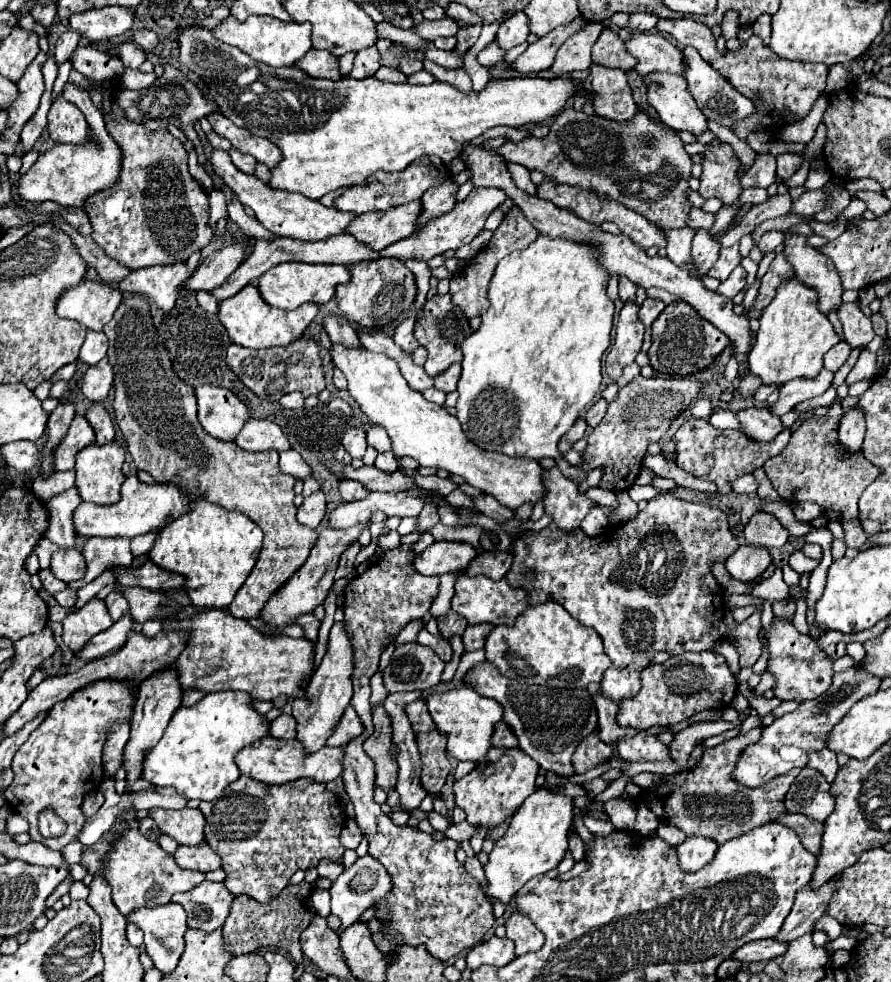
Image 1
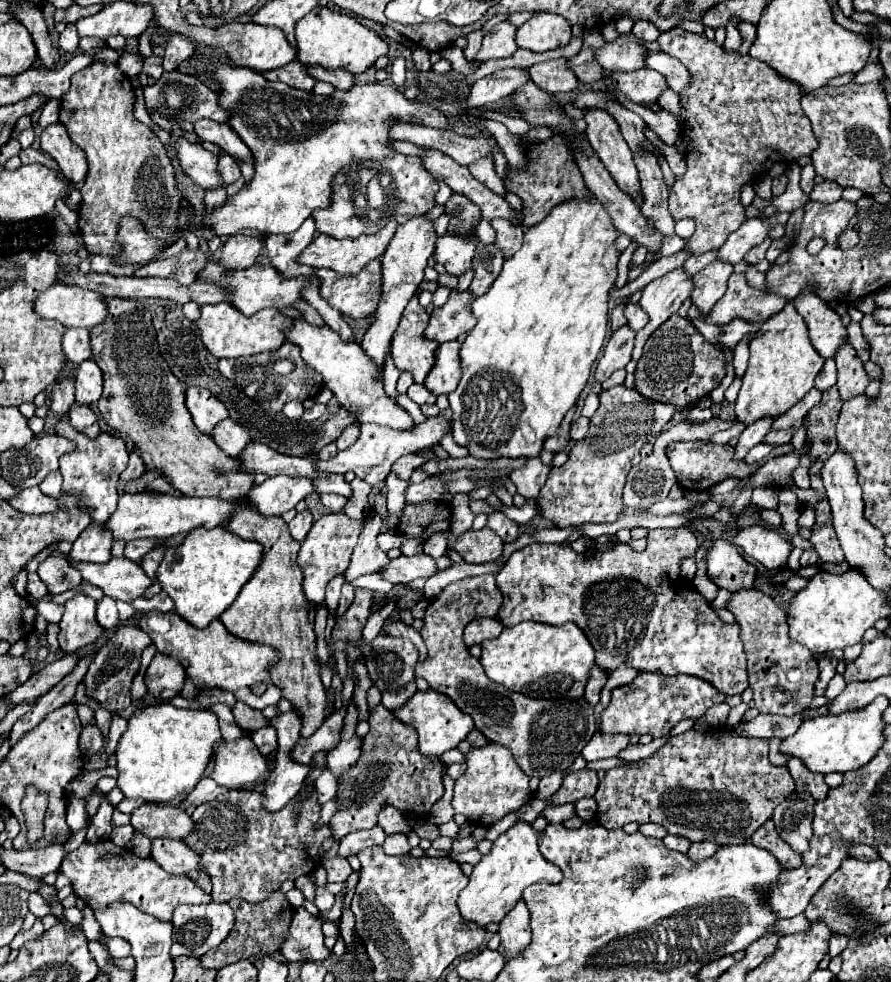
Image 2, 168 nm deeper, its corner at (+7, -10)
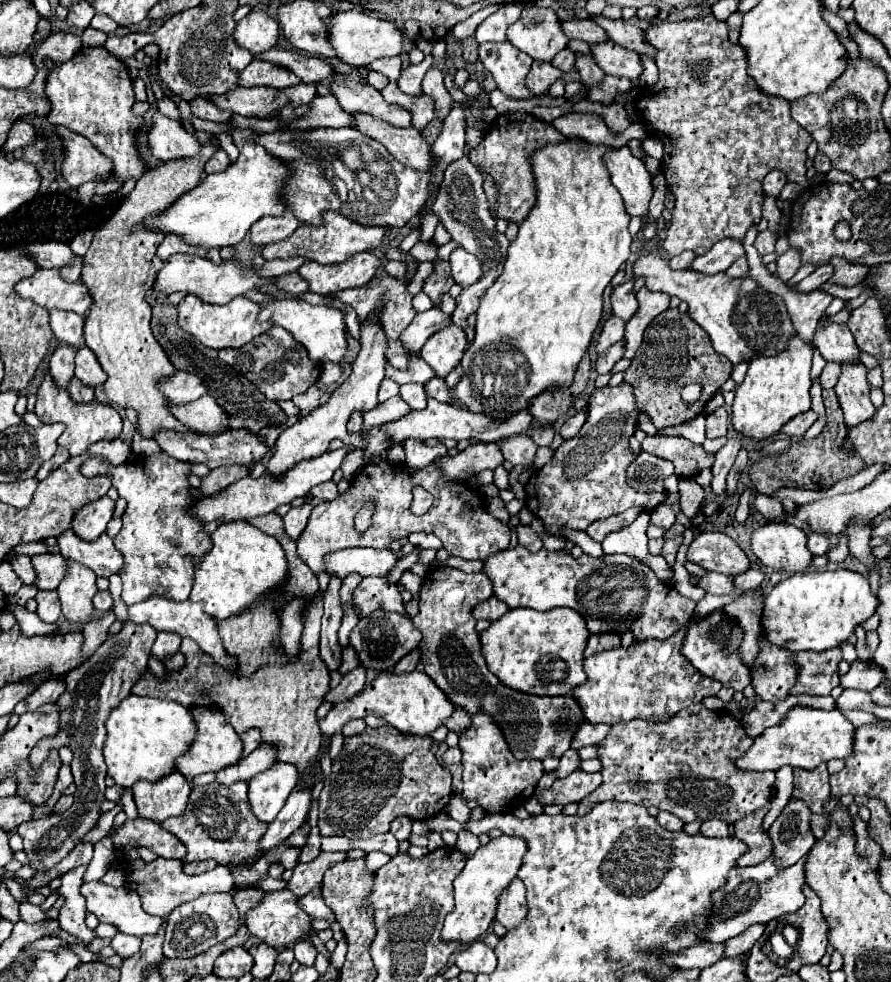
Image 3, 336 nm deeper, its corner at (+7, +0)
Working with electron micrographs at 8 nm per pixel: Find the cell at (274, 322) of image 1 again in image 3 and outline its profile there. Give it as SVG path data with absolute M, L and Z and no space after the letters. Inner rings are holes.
M187 294L179 306L179 326L181 330L185 330L187 334L193 334L201 344L205 344L207 348L241 348L247 342L251 342L255 336L263 334L265 330L269 330L273 324L269 322L259 322L257 314L259 314L259 304L247 300L245 296L237 296L233 298L229 304L223 306L215 306L215 304L205 304L201 302L197 296Z

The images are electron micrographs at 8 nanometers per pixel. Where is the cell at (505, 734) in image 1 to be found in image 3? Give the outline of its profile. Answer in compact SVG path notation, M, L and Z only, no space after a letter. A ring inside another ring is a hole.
M457 706L455 712L453 712L443 724L445 724L449 730L453 730L453 732L459 734L461 730L465 730L465 726L469 726L469 714Z

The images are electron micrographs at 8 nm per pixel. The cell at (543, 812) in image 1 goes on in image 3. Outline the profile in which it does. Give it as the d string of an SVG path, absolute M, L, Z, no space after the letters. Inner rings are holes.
M499 836L493 838L487 846L481 846L465 864L465 868L459 872L455 878L455 906L447 914L441 930L441 940L443 942L455 942L459 940L461 944L469 944L477 940L483 932L487 932L489 924L495 918L495 908L497 908L497 896L509 882L517 876L517 870L521 868L521 858L525 854L525 840L521 838L509 838L509 836Z

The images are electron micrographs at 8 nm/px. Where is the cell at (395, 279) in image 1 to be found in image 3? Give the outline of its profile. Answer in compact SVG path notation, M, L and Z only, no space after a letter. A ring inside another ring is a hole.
M359 252L339 264L315 264L305 262L299 268L299 276L307 280L309 290L317 294L337 294L345 288L357 288L369 282L383 262L371 252Z

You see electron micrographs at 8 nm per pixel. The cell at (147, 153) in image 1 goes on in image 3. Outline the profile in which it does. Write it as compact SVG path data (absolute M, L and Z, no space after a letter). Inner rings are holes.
M87 46L77 50L75 56L63 64L53 64L49 58L45 58L45 66L49 68L45 94L51 102L51 112L47 120L53 126L63 126L71 132L85 136L99 152L111 158L115 168L113 178L141 178L141 174L147 170L135 150L135 134L141 118L131 112L135 94L125 64L109 54L103 46Z

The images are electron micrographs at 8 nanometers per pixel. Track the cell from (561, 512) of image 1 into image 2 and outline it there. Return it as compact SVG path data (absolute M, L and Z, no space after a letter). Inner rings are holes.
M539 458L537 460L527 460L527 464L515 472L509 474L511 482L517 486L517 492L527 498L537 502L539 500L539 492L541 486L545 484L547 476L549 476L549 466L545 466Z

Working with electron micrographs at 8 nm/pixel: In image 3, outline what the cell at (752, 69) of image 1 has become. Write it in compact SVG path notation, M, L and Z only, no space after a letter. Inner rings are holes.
M707 14L699 20L649 26L643 32L643 40L657 50L655 64L659 68L659 80L653 86L643 86L641 92L637 90L635 110L647 134L663 144L661 170L667 188L675 196L673 220L663 248L669 256L677 256L683 250L693 250L697 256L703 256L719 240L733 238L743 242L747 230L761 220L761 206L765 200L761 184L769 170L783 170L791 182L809 188L809 180L805 178L805 150L813 138L793 122L789 102L783 98L769 98L753 86L753 78L747 74L745 50L729 42L725 22L715 16Z

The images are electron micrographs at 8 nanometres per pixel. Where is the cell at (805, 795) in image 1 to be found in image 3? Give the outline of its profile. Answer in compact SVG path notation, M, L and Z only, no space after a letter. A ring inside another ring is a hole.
M789 802L769 830L773 842L773 864L785 870L799 862L815 844L809 828L811 810L805 802Z

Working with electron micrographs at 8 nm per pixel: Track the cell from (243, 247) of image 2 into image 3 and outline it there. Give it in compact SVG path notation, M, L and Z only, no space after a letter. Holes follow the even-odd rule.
M285 202L285 214L281 216L265 216L261 220L257 220L251 226L251 242L255 246L265 246L271 242L279 242L287 236L291 236L299 226L299 220L295 218L295 214L289 210L289 204Z

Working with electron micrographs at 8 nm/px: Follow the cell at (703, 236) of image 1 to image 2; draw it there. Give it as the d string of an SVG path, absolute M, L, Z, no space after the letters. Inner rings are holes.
M683 266L671 270L669 274L649 282L643 288L643 296L639 300L641 308L649 314L649 324L637 334L635 348L633 348L633 360L637 362L643 354L643 346L651 332L661 326L669 316L673 316L685 298L693 292L693 278L685 272Z

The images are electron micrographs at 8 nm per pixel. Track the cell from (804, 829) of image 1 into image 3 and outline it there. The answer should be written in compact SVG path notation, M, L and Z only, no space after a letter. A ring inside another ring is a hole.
M759 808L733 824L733 836L747 844L747 852L737 860L737 866L753 866L771 858L773 844L771 838L761 828L763 816L765 808Z

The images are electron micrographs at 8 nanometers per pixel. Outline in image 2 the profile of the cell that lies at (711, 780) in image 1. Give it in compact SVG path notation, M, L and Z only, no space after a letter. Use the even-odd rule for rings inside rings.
M727 728L711 732L687 730L673 736L657 754L647 760L633 762L625 768L607 770L595 792L599 824L605 828L621 828L629 822L661 824L669 834L683 836L689 842L713 840L717 844L745 844L751 834L765 824L781 798L795 792L787 766L773 766L767 760L767 740L727 734Z

